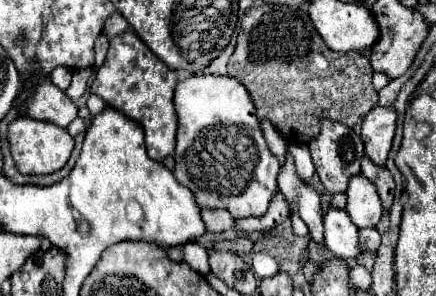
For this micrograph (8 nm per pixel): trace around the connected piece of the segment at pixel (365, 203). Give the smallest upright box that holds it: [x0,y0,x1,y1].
[346,173,382,227]

